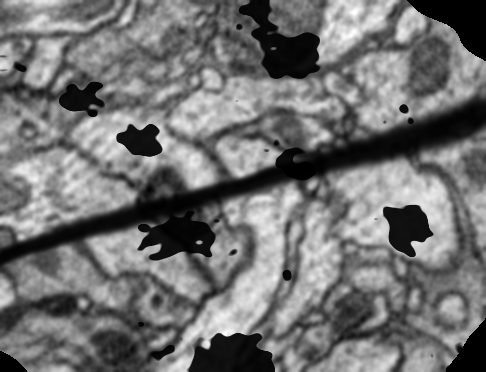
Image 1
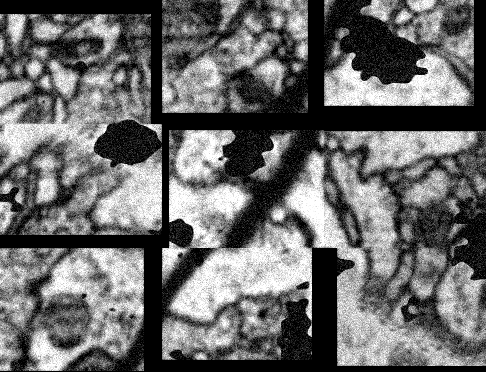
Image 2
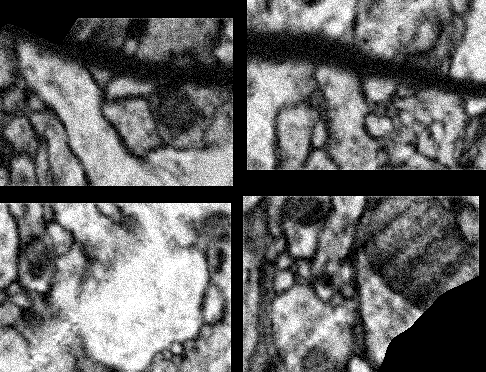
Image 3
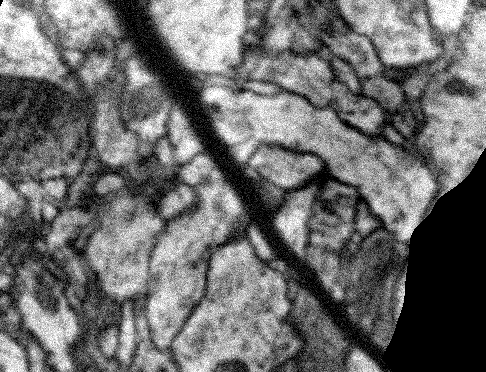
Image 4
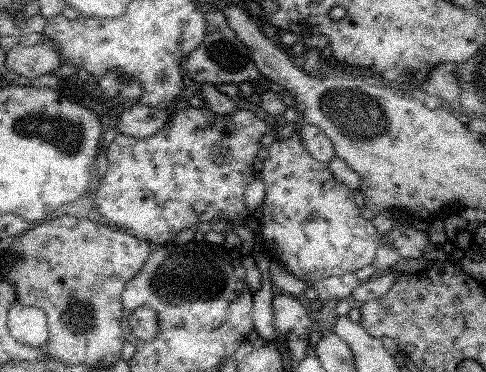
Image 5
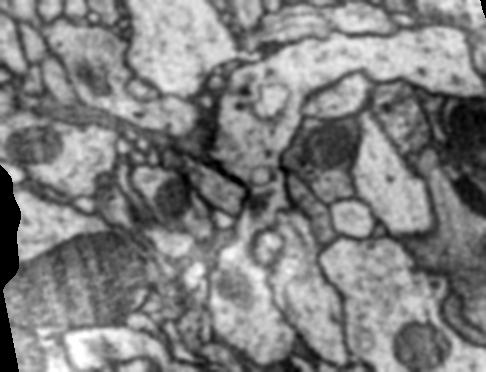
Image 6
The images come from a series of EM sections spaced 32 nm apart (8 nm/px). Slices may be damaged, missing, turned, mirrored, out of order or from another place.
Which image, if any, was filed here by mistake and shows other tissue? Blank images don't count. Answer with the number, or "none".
5

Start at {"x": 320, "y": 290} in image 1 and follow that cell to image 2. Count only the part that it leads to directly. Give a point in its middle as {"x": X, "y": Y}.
{"x": 370, "y": 197}

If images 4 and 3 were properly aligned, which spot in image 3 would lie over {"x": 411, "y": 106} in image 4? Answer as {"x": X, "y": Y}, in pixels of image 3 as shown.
{"x": 4, "y": 112}

